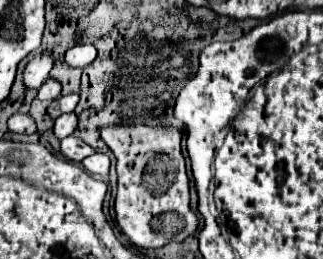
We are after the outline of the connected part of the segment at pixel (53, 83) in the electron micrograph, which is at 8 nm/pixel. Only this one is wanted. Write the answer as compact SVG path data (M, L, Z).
M48 77L46 79L46 83L38 89L38 99L46 99L46 101L52 101L52 99L58 99L60 97L60 91L62 91L62 85L60 85L60 81L56 81L56 79L52 79L52 77Z

